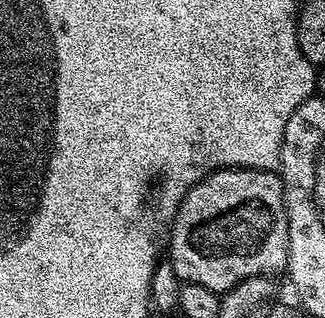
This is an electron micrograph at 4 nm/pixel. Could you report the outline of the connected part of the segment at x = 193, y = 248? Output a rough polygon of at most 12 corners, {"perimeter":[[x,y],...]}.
{"perimeter":[[217,169],[181,199],[167,260],[226,293],[289,263],[285,187]]}

